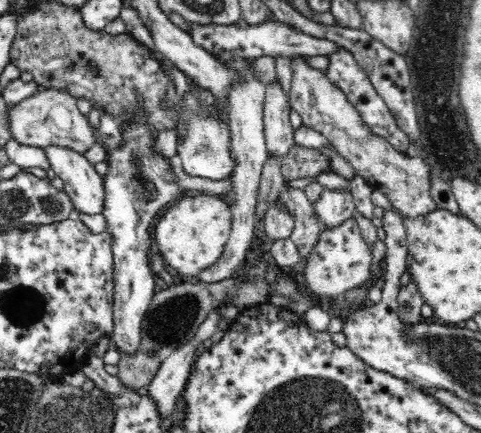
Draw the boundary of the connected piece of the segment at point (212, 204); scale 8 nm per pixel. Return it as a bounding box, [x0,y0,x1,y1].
[154,196,231,280]

